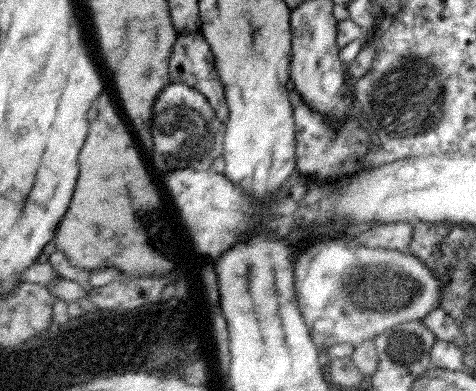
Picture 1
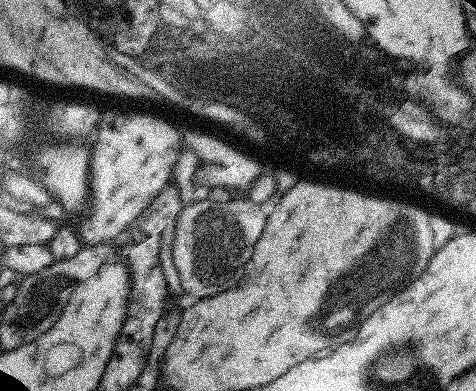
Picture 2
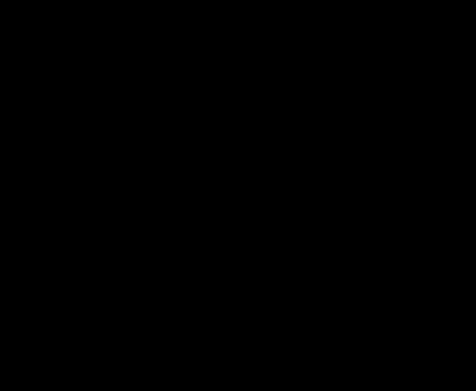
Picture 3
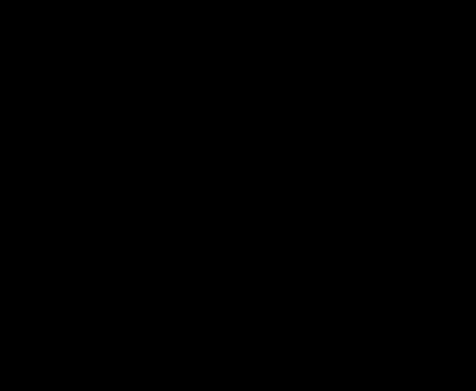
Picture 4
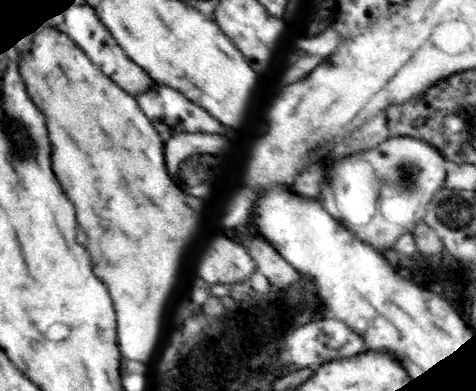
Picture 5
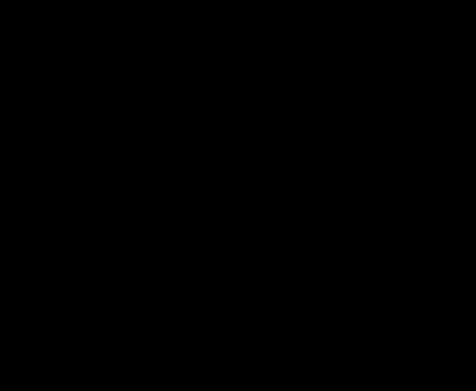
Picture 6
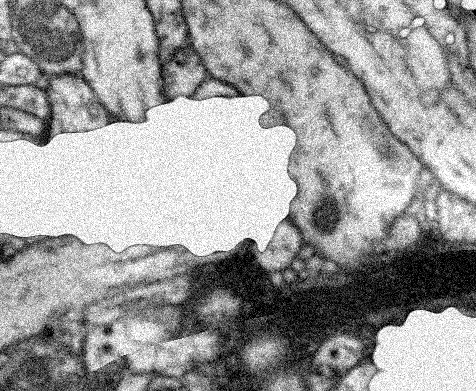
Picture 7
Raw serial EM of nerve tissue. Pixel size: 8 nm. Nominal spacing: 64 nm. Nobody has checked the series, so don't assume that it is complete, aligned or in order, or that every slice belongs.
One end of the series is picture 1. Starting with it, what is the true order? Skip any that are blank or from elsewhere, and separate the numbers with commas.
1, 5, 7, 2

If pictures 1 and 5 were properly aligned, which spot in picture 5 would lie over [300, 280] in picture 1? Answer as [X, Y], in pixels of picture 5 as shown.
[329, 203]

